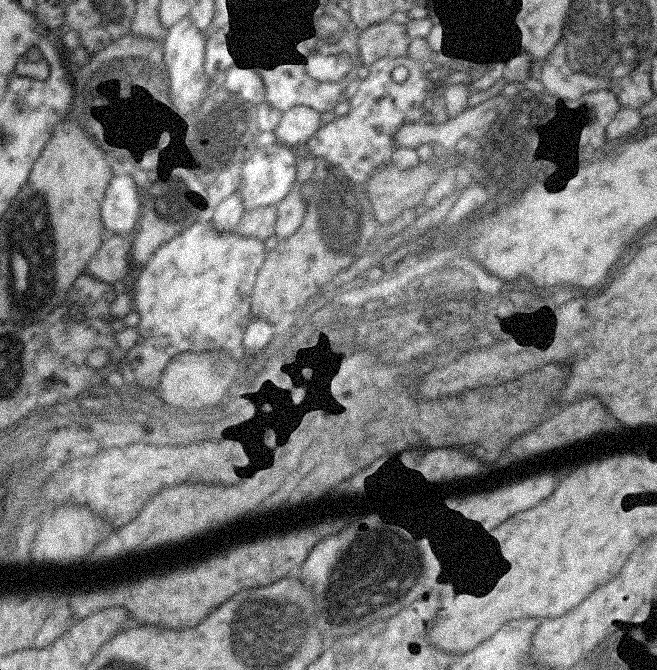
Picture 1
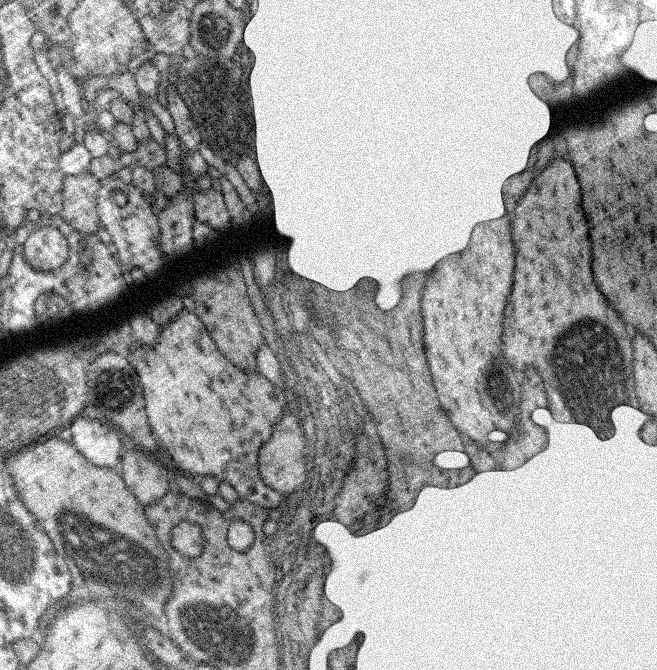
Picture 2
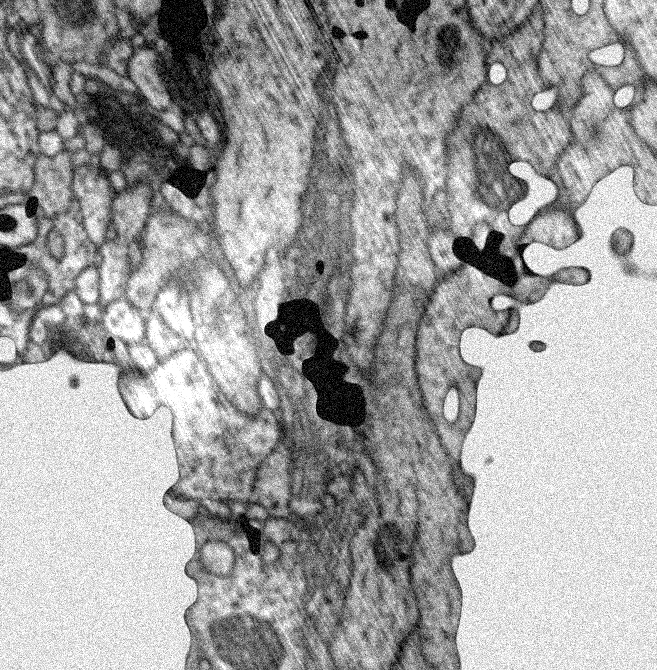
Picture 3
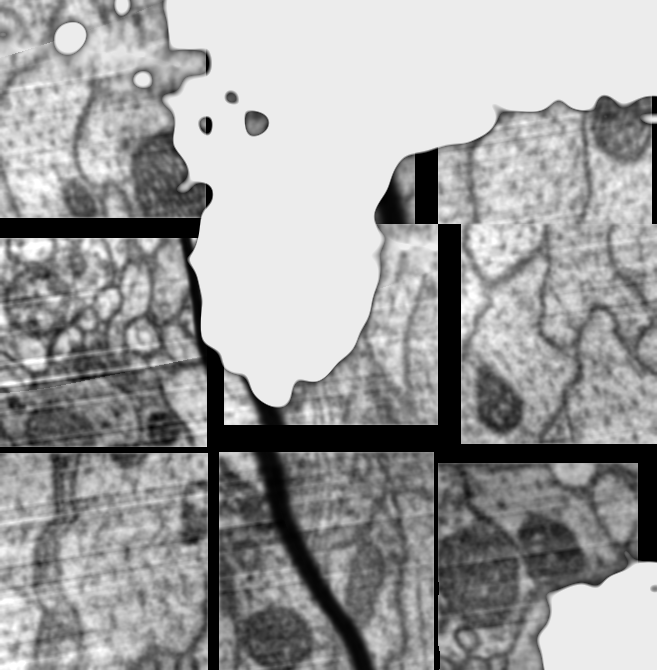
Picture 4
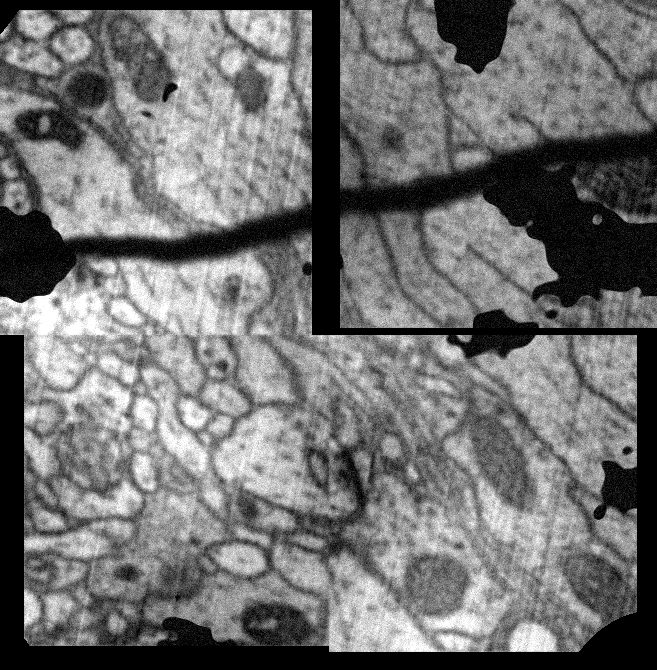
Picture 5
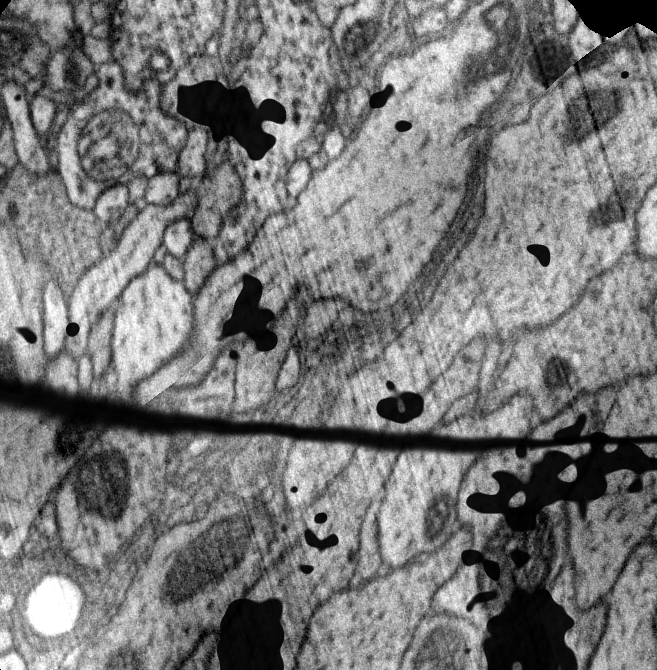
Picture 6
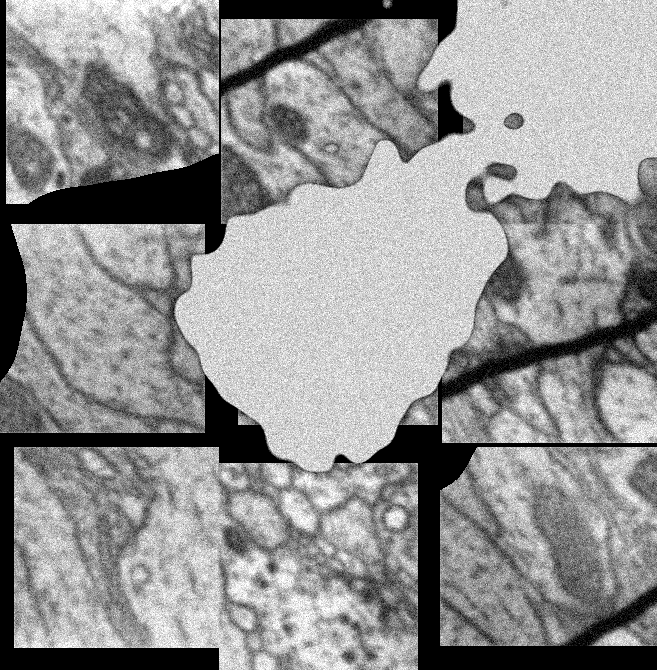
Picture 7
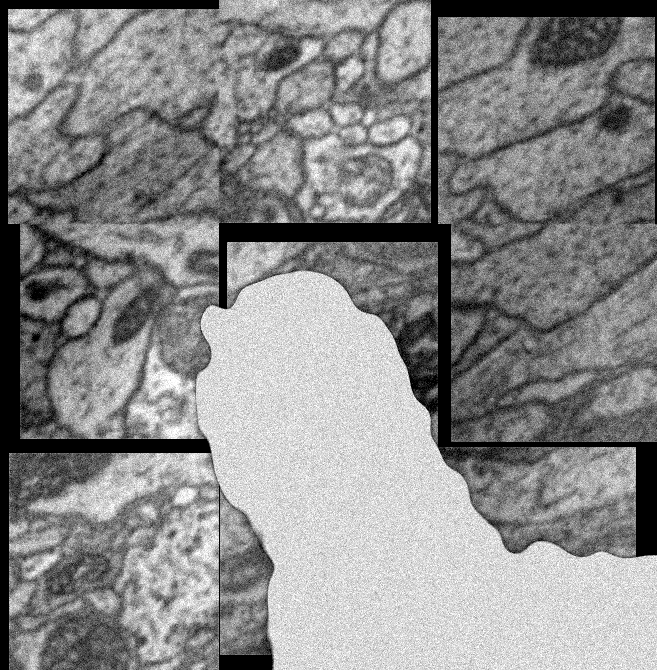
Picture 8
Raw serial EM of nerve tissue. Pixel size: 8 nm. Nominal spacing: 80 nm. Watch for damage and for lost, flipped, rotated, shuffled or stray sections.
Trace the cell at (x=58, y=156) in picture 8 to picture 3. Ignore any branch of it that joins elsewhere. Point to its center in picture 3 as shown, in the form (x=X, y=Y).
(x=578, y=39)

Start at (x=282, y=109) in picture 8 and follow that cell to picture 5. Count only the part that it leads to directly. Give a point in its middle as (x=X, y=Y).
(x=173, y=352)

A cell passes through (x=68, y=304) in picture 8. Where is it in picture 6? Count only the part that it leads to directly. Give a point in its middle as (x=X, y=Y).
(x=99, y=285)

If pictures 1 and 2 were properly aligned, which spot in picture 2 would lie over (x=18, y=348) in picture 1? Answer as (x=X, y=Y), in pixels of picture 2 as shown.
(x=202, y=610)

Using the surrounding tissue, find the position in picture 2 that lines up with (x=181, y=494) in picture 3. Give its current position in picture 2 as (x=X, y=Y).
(x=189, y=470)

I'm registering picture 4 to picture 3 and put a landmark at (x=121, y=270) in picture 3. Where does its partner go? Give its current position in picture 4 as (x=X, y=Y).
(x=139, y=287)

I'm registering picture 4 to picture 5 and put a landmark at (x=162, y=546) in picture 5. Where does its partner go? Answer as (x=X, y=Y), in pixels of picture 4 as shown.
(x=67, y=405)

